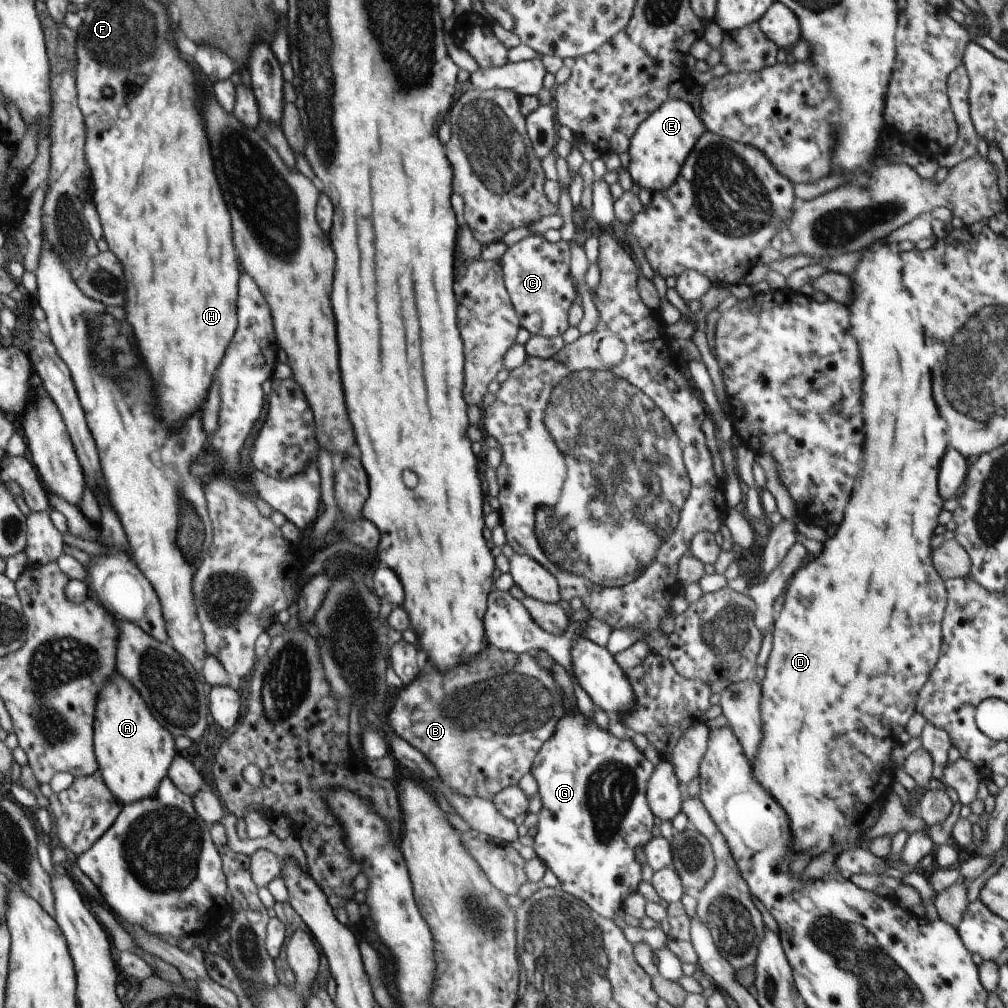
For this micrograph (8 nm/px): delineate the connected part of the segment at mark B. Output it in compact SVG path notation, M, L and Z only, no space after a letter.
M486 644L486 648L474 659L470 659L469 663L462 663L458 668L452 668L442 674L441 671L430 668L428 672L419 675L413 682L404 685L392 710L388 717L389 726L400 736L406 743L409 743L413 748L418 748L418 751L432 764L436 770L439 780L450 789L457 791L461 796L482 798L486 801L493 799L507 787L518 786L520 779L531 772L531 768L542 745L554 734L555 728L565 711L566 706L563 702L563 691L550 670L542 668L536 660L534 653L516 654L512 651L500 651L493 645Z

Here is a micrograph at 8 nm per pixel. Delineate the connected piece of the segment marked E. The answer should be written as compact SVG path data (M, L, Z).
M677 99L668 100L662 104L637 130L629 145L629 154L631 157L630 166L627 171L632 177L633 183L637 184L640 189L649 191L651 194L669 190L680 175L684 162L688 159L690 152L695 148L696 142L706 131L698 111L695 106L688 105L685 101Z

